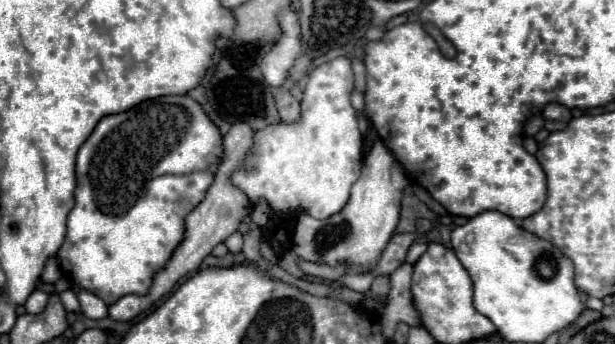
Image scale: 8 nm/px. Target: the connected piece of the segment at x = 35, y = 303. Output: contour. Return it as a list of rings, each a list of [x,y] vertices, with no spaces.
[[[37,288],[37,290],[27,298],[25,308],[27,308],[29,314],[39,314],[39,312],[43,312],[43,308],[47,306],[47,300],[49,300],[49,294],[47,294],[45,290]]]

